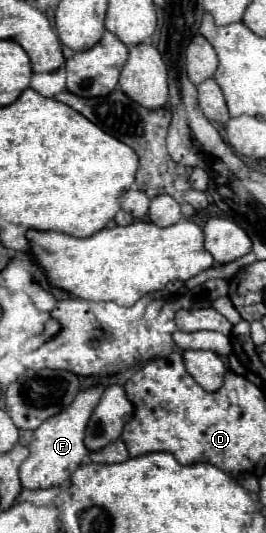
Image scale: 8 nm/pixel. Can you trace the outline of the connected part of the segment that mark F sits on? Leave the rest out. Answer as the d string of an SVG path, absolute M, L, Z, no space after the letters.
M101 387L81 391L77 395L77 399L73 401L73 405L69 405L69 409L65 409L65 413L51 417L49 421L45 421L45 425L35 429L33 441L29 443L29 457L19 467L21 487L47 489L53 485L63 485L71 479L71 475L75 473L75 469L79 467L83 457L87 455L87 449L83 445L83 433L85 433L87 419L91 415L93 407L97 405L99 397L101 397Z

